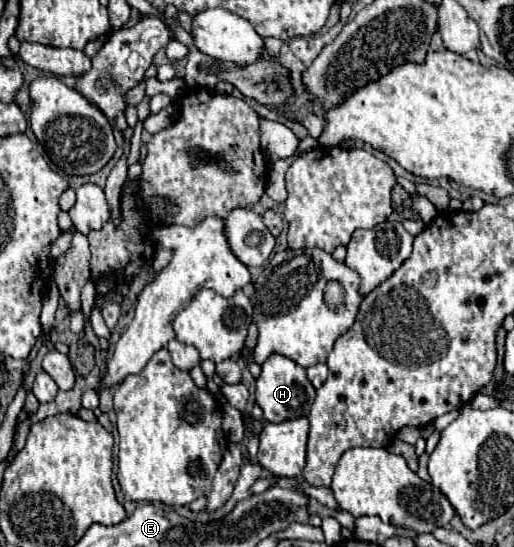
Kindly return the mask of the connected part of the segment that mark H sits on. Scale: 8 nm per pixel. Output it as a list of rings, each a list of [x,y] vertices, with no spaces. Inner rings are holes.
[[[281,354],[269,356],[261,368],[263,368],[263,372],[257,380],[255,396],[257,396],[257,404],[263,408],[265,420],[267,422],[285,422],[285,420],[295,420],[295,418],[307,416],[311,410],[311,404],[315,400],[315,388],[307,378],[305,368]]]

